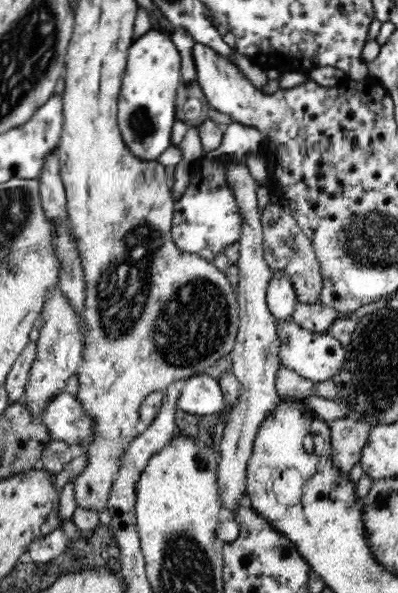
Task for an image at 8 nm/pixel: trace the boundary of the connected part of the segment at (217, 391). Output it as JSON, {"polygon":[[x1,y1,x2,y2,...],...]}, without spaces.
{"polygon":[[209,373,186,380,175,400,175,408,197,418,218,413,227,407,219,382]]}

